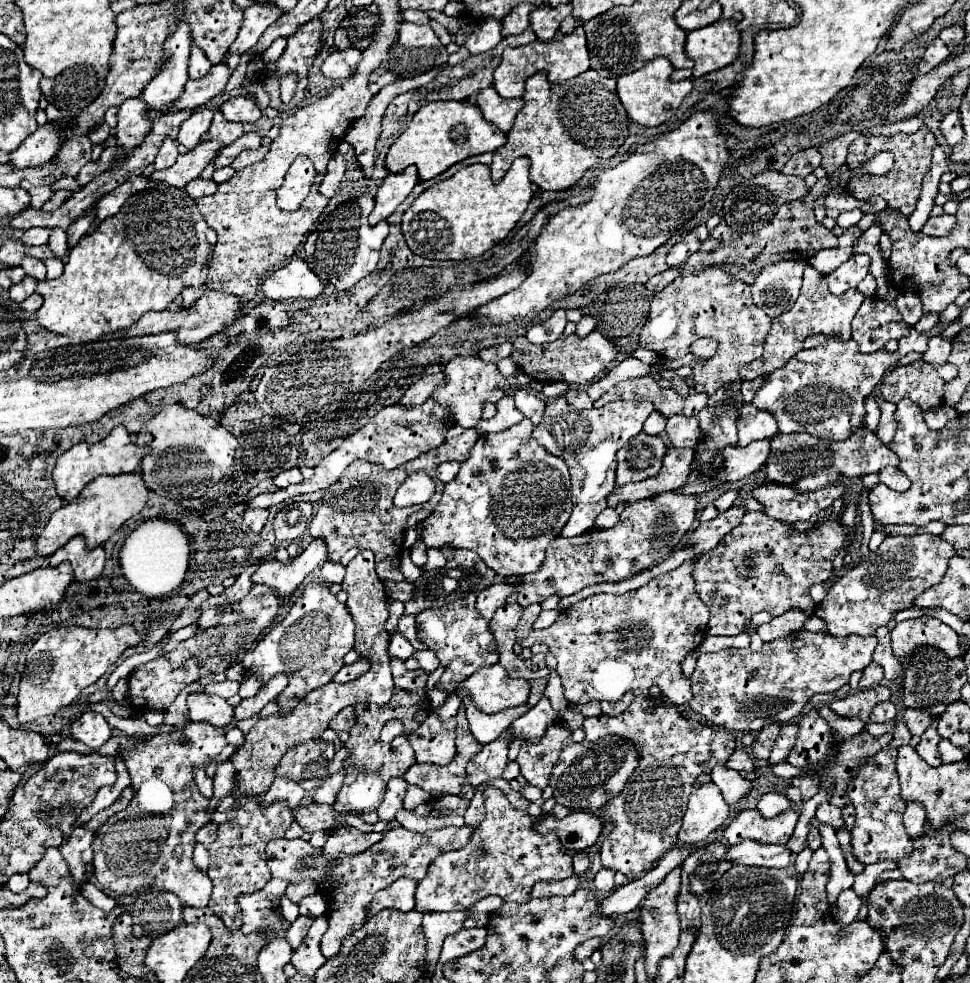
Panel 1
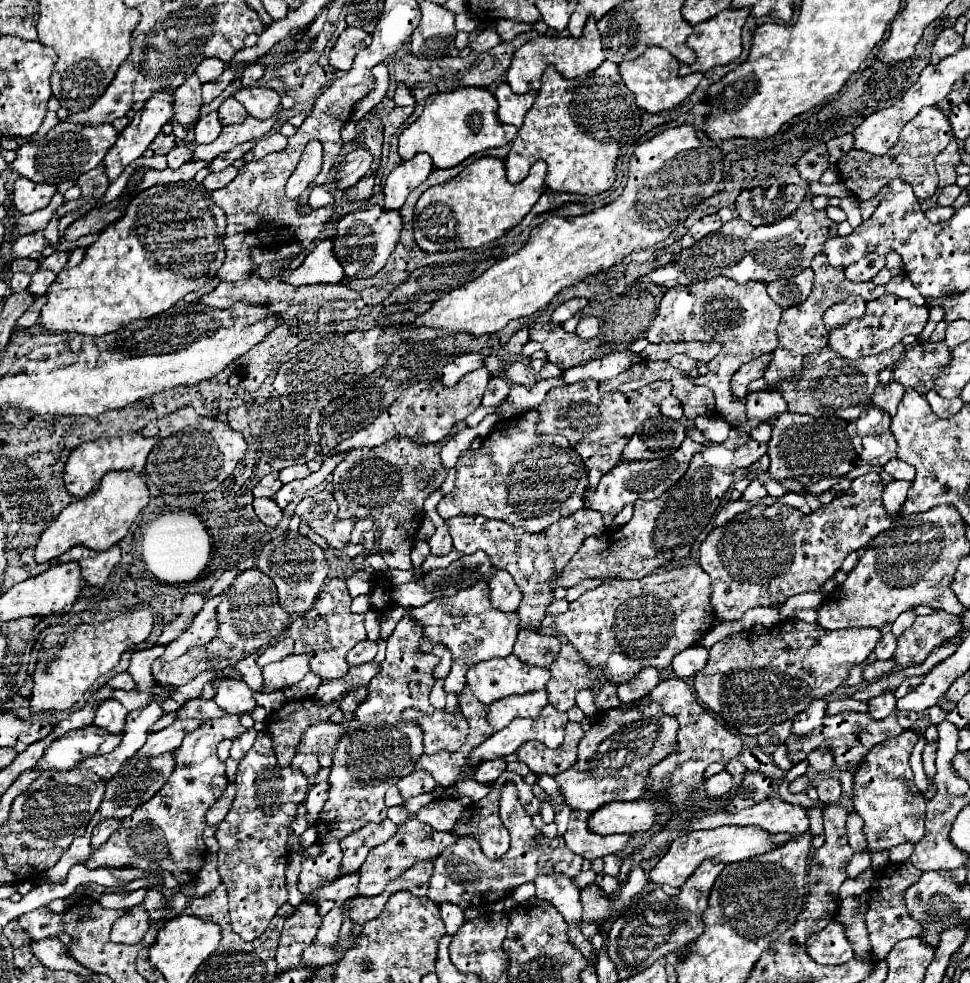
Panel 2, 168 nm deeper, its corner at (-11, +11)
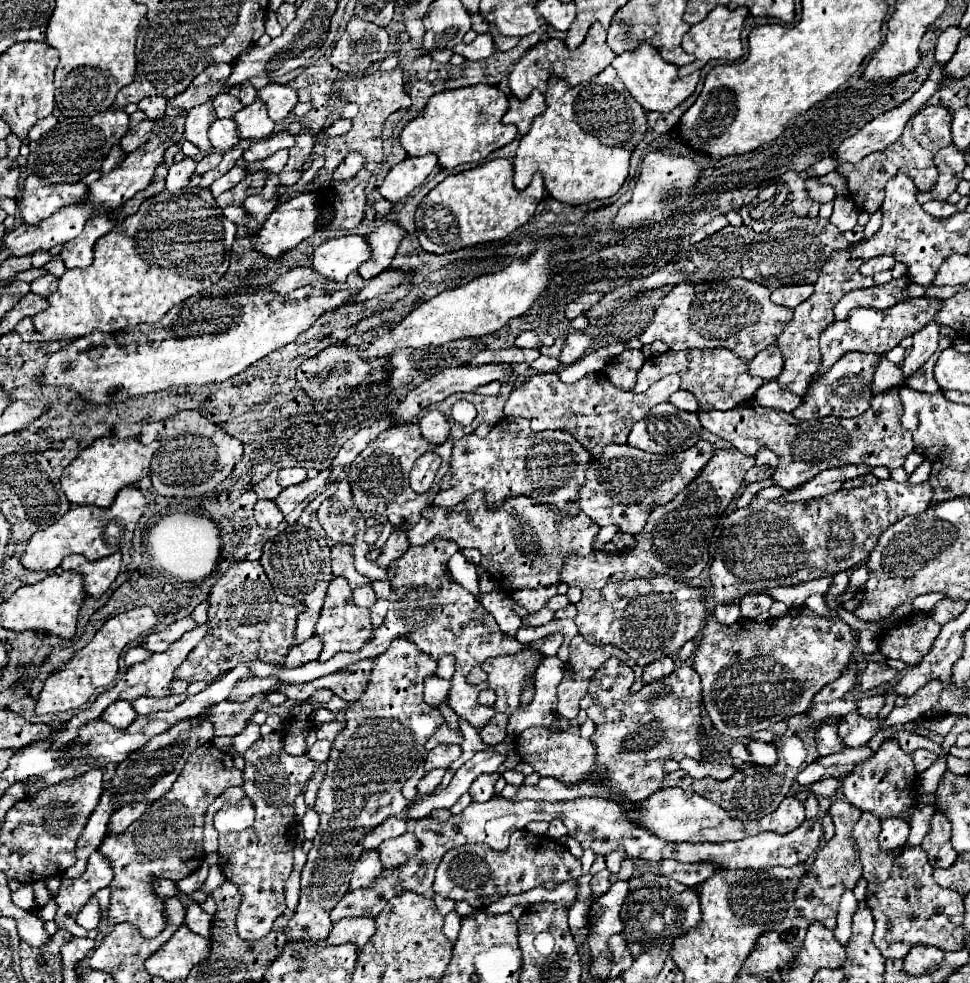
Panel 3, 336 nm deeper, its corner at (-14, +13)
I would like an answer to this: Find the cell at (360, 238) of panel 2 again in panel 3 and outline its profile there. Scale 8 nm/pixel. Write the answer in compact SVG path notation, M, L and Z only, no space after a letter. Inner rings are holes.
M383 222L375 232L367 234L367 238L371 240L373 254L359 268L359 274L365 280L369 280L369 278L381 274L383 270L387 270L391 266L391 260L399 248L399 242L403 240L403 236L405 236L405 230L401 226L397 226L395 222Z

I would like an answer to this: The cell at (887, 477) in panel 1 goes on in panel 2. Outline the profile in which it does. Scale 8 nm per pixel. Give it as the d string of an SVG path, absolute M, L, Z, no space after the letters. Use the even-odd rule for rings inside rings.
M892 458L892 460L884 466L884 470L886 470L894 480L912 480L912 478L916 476L914 466L910 466L910 464L906 464L906 462L898 460L898 458Z

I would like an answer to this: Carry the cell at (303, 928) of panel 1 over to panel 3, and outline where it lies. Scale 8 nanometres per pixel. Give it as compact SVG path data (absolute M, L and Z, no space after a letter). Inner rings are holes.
M365 850L359 860L361 862L353 870L351 888L361 888L365 884L371 884L371 880L375 876L379 876L379 872L383 870L383 864L379 860L379 852L377 850Z

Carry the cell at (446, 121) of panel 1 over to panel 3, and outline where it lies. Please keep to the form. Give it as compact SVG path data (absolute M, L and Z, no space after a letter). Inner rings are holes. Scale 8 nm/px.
M477 84L457 90L445 90L429 98L427 106L401 132L401 146L409 156L437 154L443 168L455 168L467 162L479 162L493 150L503 148L517 136L517 128L503 124L501 118L509 110L509 98L489 84Z

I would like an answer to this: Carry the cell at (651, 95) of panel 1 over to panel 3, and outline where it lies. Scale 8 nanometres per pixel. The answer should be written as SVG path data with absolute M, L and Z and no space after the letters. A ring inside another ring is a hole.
M639 44L635 50L627 50L619 54L613 64L617 70L617 76L629 90L629 94L647 110L647 112L671 112L675 106L679 106L683 100L687 100L699 82L699 72L693 72L689 78L677 76L677 66L667 64L651 44Z

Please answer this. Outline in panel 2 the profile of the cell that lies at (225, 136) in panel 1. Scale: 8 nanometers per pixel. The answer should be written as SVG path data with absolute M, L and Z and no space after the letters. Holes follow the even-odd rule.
M230 96L230 98L226 98L226 100L222 102L222 106L218 108L218 114L220 114L220 124L222 124L222 126L240 124L240 122L244 122L244 118L248 116L246 108L244 108L234 96Z

